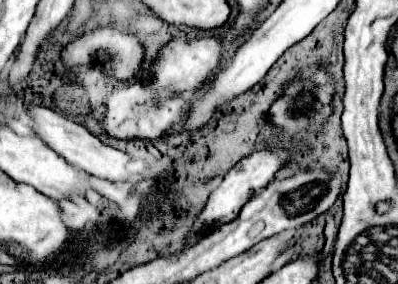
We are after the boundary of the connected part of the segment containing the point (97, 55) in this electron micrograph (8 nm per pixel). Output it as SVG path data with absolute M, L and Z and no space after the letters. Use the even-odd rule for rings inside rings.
M99 27L91 33L85 33L83 37L75 39L73 43L69 43L63 53L63 63L65 65L79 65L79 63L87 63L87 61L97 61L97 63L107 63L109 71L117 77L117 79L131 79L133 75L143 71L141 59L143 59L143 45L139 43L137 37L133 37L131 33L113 29L113 27Z

